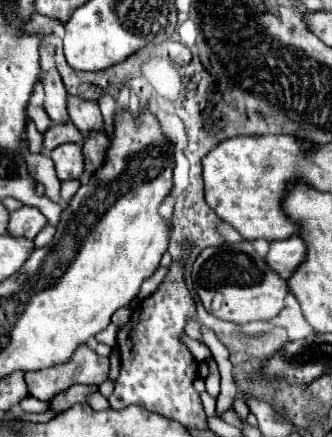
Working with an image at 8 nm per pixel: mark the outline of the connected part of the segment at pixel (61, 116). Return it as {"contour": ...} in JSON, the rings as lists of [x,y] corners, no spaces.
{"contour":[[[51,68],[49,72],[45,72],[43,86],[45,86],[45,102],[43,102],[43,106],[45,106],[45,112],[49,114],[49,118],[55,124],[69,122],[67,90],[65,90],[65,84],[61,82],[61,74],[57,74],[57,68]]]}

